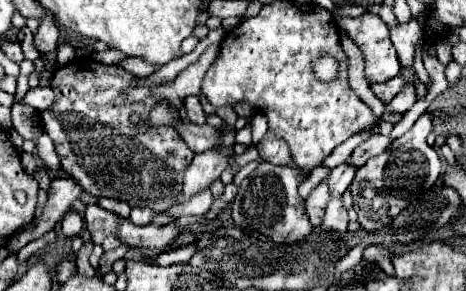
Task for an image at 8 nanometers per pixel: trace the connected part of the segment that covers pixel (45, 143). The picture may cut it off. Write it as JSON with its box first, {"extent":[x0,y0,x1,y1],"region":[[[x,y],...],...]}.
{"extent":[36,134,60,170],"region":[[[42,134],[42,136],[36,140],[36,150],[38,150],[38,156],[42,158],[42,162],[44,162],[46,166],[50,166],[52,170],[60,170],[60,158],[58,158],[58,154],[56,154],[56,150],[54,150],[52,140],[50,140],[46,134]]]}

